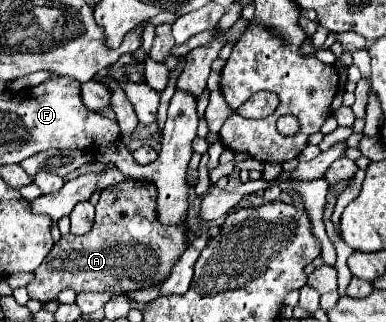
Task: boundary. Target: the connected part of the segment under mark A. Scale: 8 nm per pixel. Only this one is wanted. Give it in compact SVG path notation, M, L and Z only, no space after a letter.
M126 180L118 188L102 192L96 204L94 228L86 236L62 236L50 256L34 272L36 278L28 284L28 296L42 304L52 302L66 288L80 292L110 292L128 294L134 290L158 286L170 276L178 256L186 252L186 220L182 224L162 224L154 212L158 190L154 184Z

